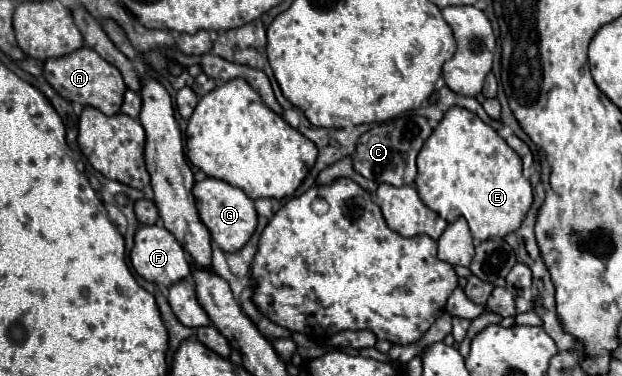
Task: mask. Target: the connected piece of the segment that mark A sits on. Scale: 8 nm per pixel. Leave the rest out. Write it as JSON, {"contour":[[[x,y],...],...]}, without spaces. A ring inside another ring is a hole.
{"contour":[[[87,46],[75,50],[67,56],[61,56],[61,58],[45,60],[43,76],[63,98],[67,98],[71,102],[79,102],[83,106],[93,106],[107,116],[113,116],[119,112],[123,94],[127,88],[121,78],[121,72],[113,64],[105,62],[95,50],[89,50]]]}

